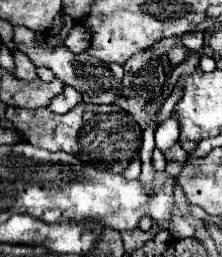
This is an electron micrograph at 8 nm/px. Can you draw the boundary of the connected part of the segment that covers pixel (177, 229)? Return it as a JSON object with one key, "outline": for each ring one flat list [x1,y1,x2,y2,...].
{"outline":[[177,206,173,209,173,221,171,225,171,233,180,237,192,237,195,233,195,228,192,227,183,217]]}

